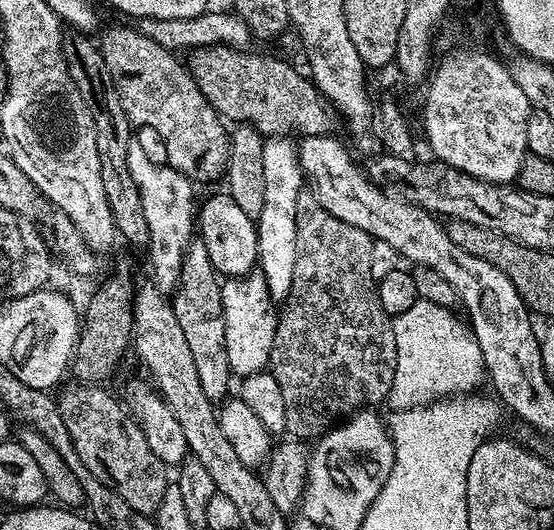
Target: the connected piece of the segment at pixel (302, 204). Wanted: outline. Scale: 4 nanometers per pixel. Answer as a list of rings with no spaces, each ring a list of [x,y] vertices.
[[[310,193],[300,194],[297,201],[297,213],[295,214],[295,264],[293,265],[293,281],[289,285],[289,293],[282,300],[283,312],[278,312],[275,324],[275,340],[271,350],[271,362],[269,370],[271,376],[281,385],[281,397],[285,400],[285,425],[286,434],[299,441],[318,440],[320,437],[336,426],[340,421],[346,420],[356,412],[370,408],[371,403],[383,403],[387,398],[389,389],[393,385],[393,373],[395,372],[395,332],[389,317],[381,309],[379,299],[375,296],[376,284],[370,275],[370,249],[372,238],[366,235],[357,225],[349,225],[337,217],[333,217],[323,206],[312,197]]]

